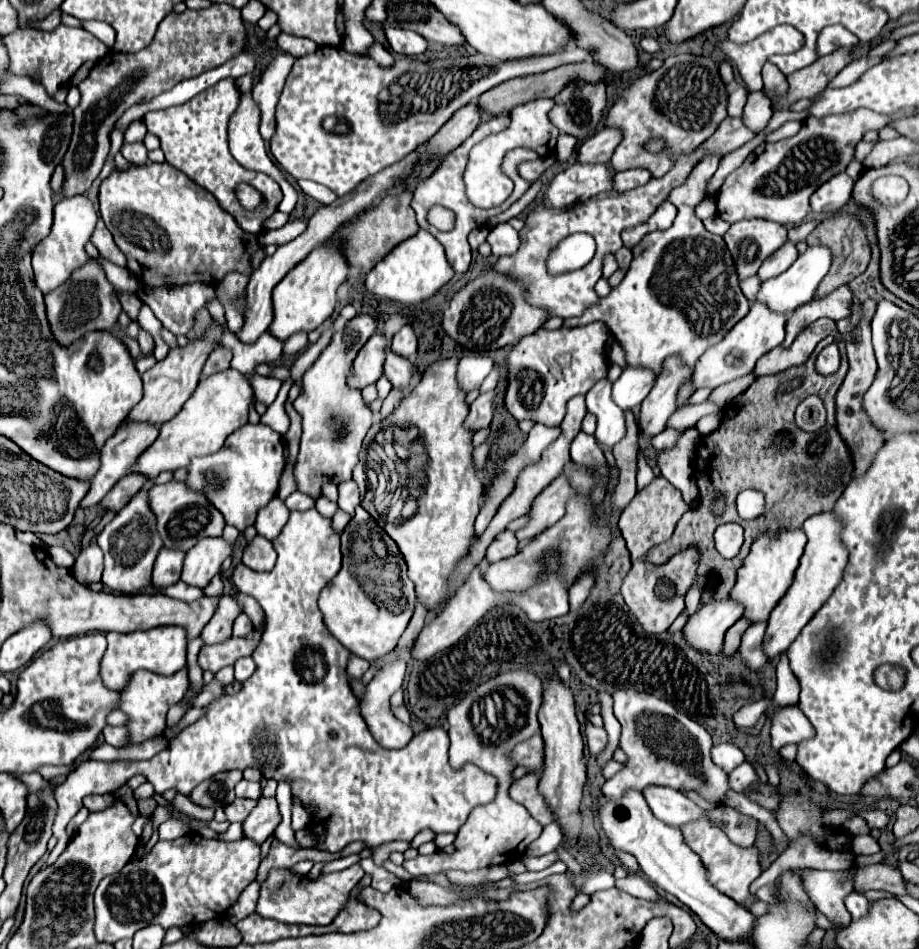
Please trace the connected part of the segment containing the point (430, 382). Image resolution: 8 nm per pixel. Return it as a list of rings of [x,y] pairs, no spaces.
[[[457,358],[443,362],[433,362],[421,376],[419,384],[411,390],[407,398],[399,402],[393,414],[381,422],[383,427],[415,426],[419,430],[421,442],[429,456],[427,466],[427,488],[425,496],[417,500],[417,514],[395,526],[387,522],[383,530],[395,540],[399,552],[409,568],[409,578],[415,584],[417,602],[429,612],[437,610],[449,598],[449,578],[455,570],[459,558],[467,556],[471,538],[475,534],[473,524],[479,514],[479,498],[483,494],[483,484],[477,478],[477,470],[471,460],[471,436],[473,432],[463,428],[463,420],[469,412],[465,404],[465,394],[455,380]]]

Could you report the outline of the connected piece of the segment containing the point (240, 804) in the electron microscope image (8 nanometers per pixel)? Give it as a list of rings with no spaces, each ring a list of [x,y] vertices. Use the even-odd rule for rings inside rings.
[[[235,800],[233,804],[229,804],[225,808],[227,820],[229,822],[243,822],[251,814],[251,810],[255,808],[255,804],[257,804],[257,800]]]

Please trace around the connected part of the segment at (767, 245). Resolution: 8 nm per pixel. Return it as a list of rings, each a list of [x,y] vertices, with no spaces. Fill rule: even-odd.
[[[753,218],[731,224],[723,238],[735,260],[739,278],[745,280],[757,274],[761,262],[787,242],[787,228],[777,222]]]

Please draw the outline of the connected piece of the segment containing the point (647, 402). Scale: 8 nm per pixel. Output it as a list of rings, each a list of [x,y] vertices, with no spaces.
[[[669,356],[669,360],[663,362],[663,372],[657,376],[653,390],[641,404],[639,426],[649,440],[665,430],[667,418],[677,410],[675,396],[683,386],[683,380],[689,380],[691,376],[693,370],[687,368],[687,364],[679,360],[679,356]]]

